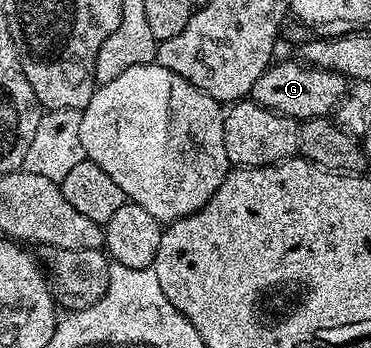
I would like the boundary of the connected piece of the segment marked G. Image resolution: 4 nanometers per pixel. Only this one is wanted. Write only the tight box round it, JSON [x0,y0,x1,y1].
[249,58,347,122]

